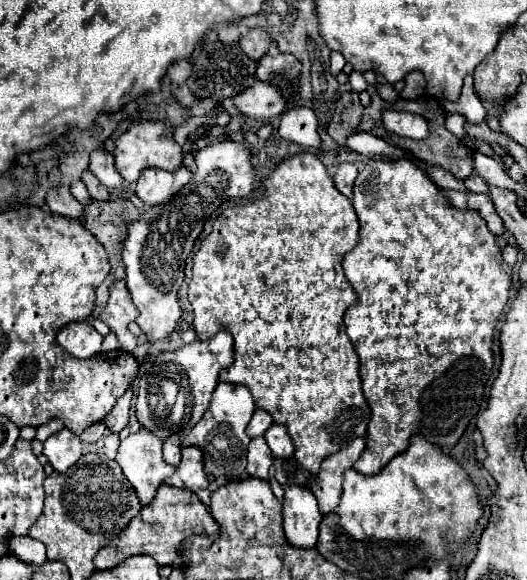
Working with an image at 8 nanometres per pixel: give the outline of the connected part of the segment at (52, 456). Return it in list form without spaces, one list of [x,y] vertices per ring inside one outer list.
[[[61,429],[43,443],[43,455],[57,473],[65,473],[81,457],[81,439],[73,431]]]

